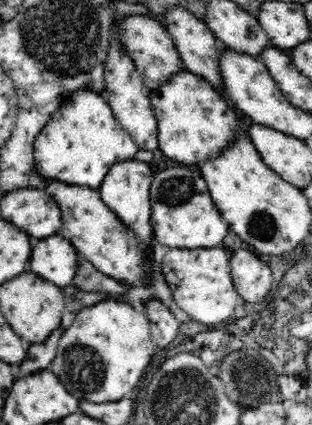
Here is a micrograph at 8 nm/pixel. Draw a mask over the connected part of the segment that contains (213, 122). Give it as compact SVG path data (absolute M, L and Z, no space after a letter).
M185 69L176 71L148 93L157 118L158 150L175 164L199 168L204 160L220 154L240 126L234 107L204 75Z

